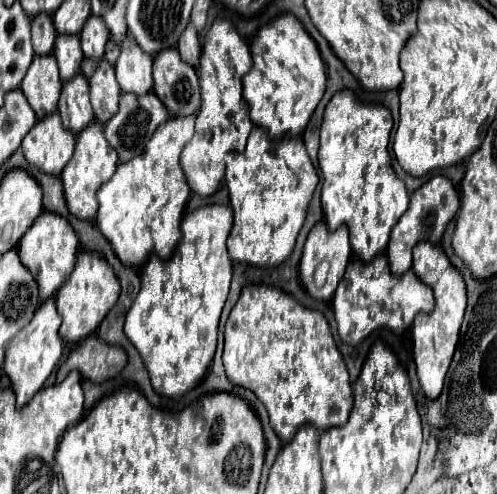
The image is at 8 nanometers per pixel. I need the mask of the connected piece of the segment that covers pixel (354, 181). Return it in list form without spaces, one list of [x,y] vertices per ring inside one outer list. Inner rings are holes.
[[[337,92],[323,114],[319,168],[323,174],[321,206],[329,230],[345,224],[359,260],[373,260],[387,248],[389,232],[409,206],[405,184],[395,176],[387,152],[393,118],[381,104],[363,104],[353,92]]]

